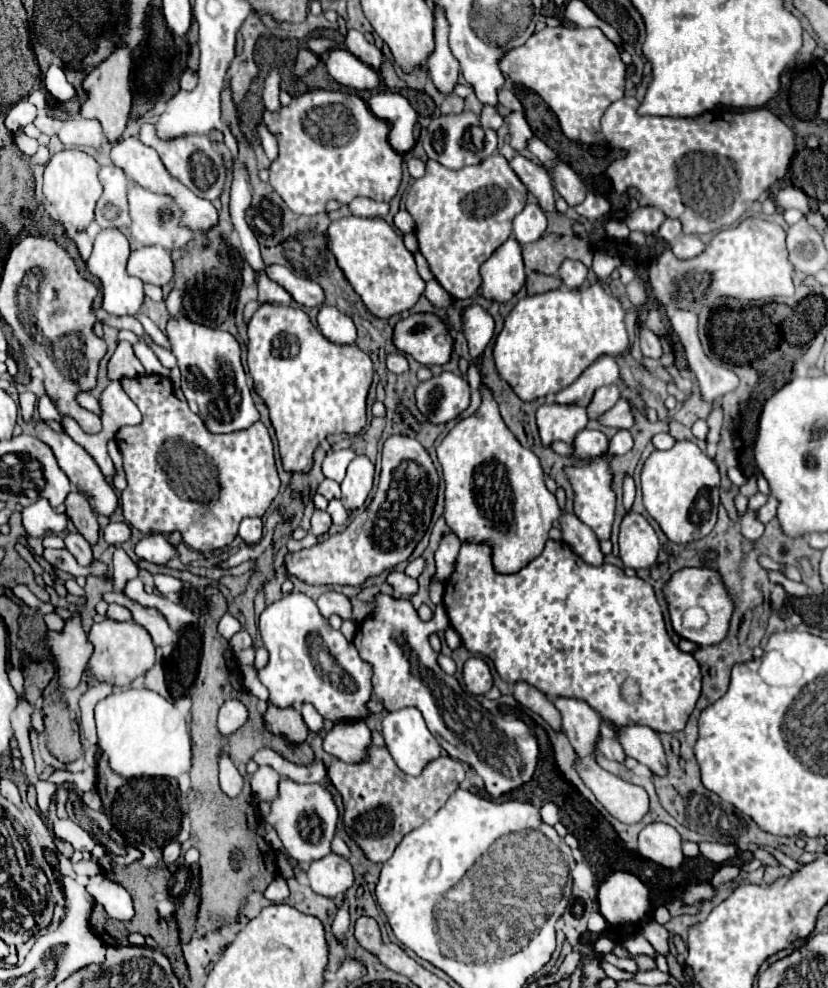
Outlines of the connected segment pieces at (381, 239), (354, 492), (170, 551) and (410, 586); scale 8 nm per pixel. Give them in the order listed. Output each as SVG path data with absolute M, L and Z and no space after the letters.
M345 216L329 226L331 252L337 266L353 290L363 298L369 312L377 318L389 318L415 306L419 296L425 292L425 282L417 274L415 258L405 248L403 236L393 230L383 218L361 218Z
M357 456L349 464L347 476L341 482L341 502L347 510L363 508L373 486L373 472L375 468L367 456Z
M149 534L137 542L135 554L141 560L149 560L153 564L167 564L171 558L177 558L177 548L169 542L167 534Z
M391 572L389 578L387 578L387 582L393 586L395 594L397 594L397 596L403 596L403 598L417 594L417 590L419 590L417 580L415 580L415 578L409 578L409 576L403 574L403 572Z

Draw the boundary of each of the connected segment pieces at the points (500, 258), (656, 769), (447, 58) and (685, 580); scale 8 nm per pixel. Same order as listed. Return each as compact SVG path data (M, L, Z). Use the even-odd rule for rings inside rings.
M509 236L481 266L481 292L489 300L507 302L525 284L521 244Z
M603 720L603 724L613 730L613 734L617 736L617 740L623 746L627 756L649 766L653 774L659 774L659 776L667 774L665 752L663 752L659 734L655 730L651 730L649 726L623 726L623 728L619 728L619 726L605 722L605 720Z
M435 6L435 48L427 58L427 68L437 90L451 94L459 76L459 62L449 50L447 34L449 24L445 22L445 14L439 6Z
M701 566L701 568L685 568L673 574L673 578L667 582L665 586L665 594L667 594L667 604L669 604L669 614L671 614L671 622L673 628L679 636L699 644L699 646L711 646L711 644L719 644L729 630L729 620L731 620L731 600L729 594L725 590L725 586L721 584L721 578L715 570ZM691 608L703 608L707 614L707 622L697 626L697 628L689 628L683 626L681 618L685 616L687 610Z

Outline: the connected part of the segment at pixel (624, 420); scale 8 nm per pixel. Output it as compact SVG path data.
M621 400L621 410L607 410L601 418L597 418L599 423L607 427L629 430L633 426L633 412L625 400Z

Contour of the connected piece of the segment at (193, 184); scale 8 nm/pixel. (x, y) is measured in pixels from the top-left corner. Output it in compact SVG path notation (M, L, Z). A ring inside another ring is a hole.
M143 124L141 132L139 132L139 140L145 146L153 148L159 154L159 158L163 160L169 174L175 176L181 184L185 184L191 192L195 192L197 196L207 198L211 202L221 196L225 180L227 180L227 166L225 166L223 158L219 156L219 152L215 150L215 146L209 142L207 136L183 136L183 138L163 142L163 140L157 138L155 124Z

